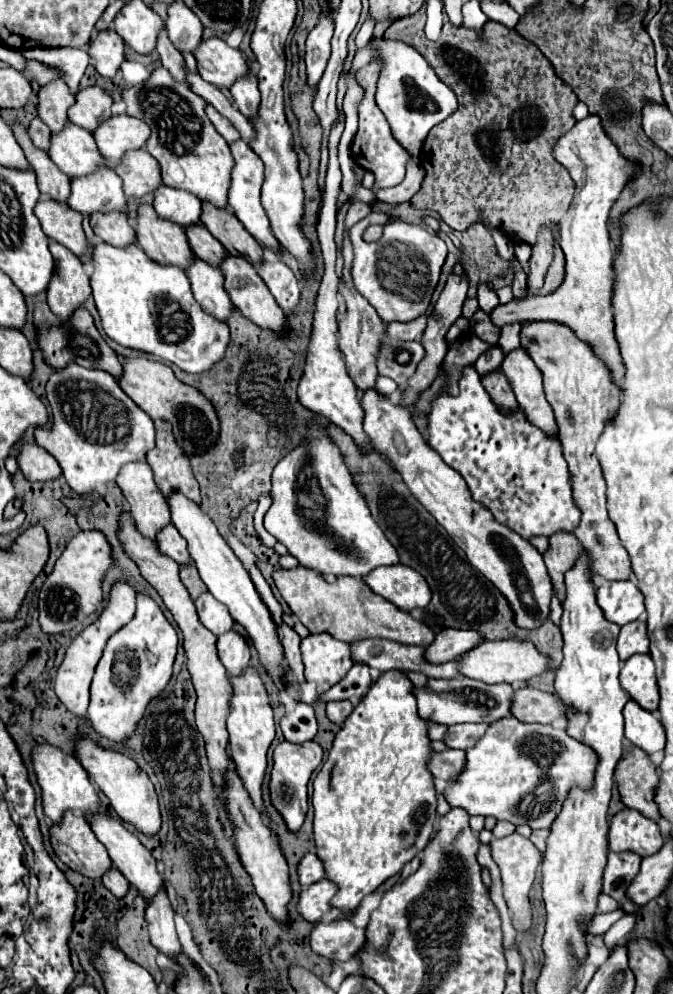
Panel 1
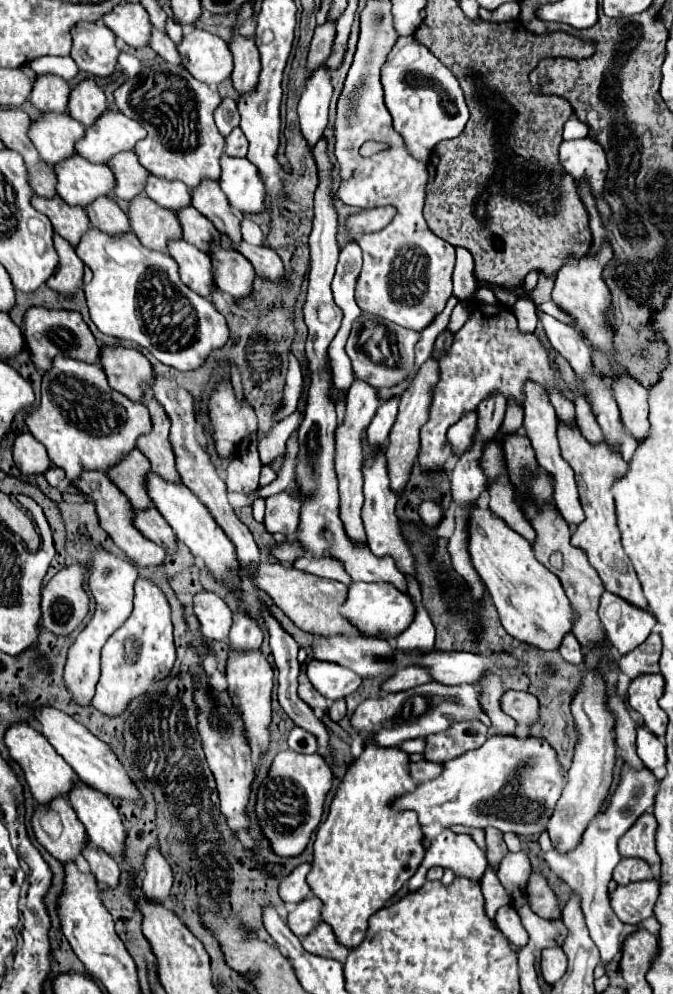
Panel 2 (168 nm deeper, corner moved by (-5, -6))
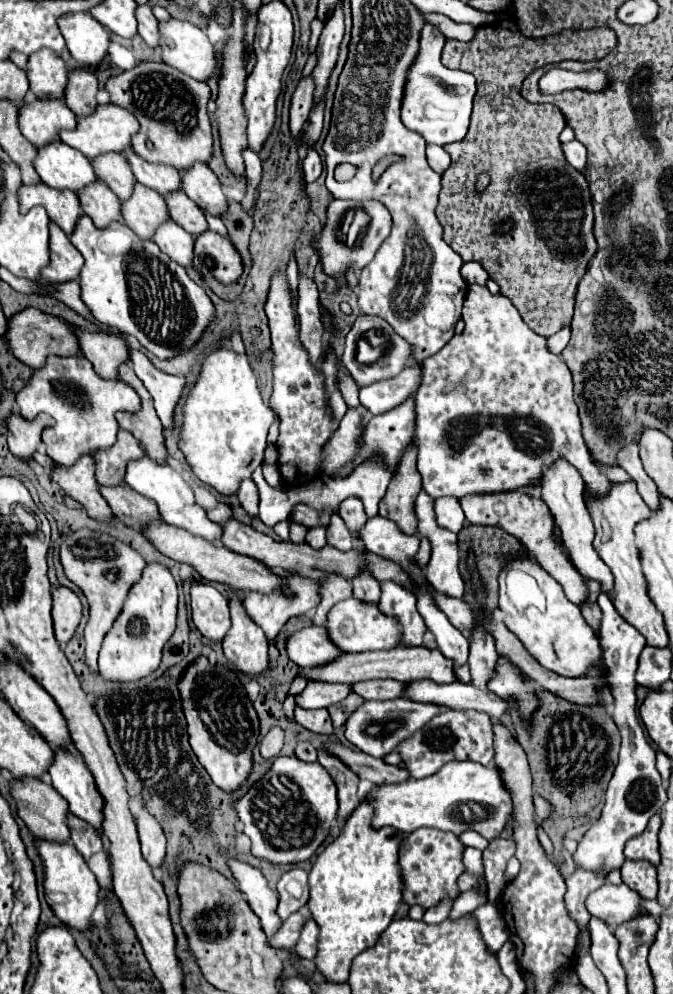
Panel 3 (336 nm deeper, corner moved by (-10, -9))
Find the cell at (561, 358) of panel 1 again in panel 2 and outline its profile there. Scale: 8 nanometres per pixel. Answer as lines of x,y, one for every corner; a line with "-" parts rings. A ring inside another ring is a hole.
559,421
557,437
559,437
559,445
561,445
561,455
569,461
571,469
575,471
579,501
581,501
583,511
585,511
585,521
581,521
577,525
575,533
571,535
571,543
575,547
585,549
591,565
599,573
607,591
625,597
627,601
631,601
637,607
647,609
647,601
641,593
641,585
639,585
639,579
635,575
633,563
623,553
619,529
615,523
615,505
613,505
613,495
611,495
611,483
613,483
613,473
625,473
625,465
627,465
625,459
605,439
601,443
587,441
575,421
573,423

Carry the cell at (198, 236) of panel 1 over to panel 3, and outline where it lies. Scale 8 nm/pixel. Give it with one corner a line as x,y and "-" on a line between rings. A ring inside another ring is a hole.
182,190
170,192
166,196
166,206
168,206
170,218
192,236
198,236
198,232
204,232
208,228
204,212

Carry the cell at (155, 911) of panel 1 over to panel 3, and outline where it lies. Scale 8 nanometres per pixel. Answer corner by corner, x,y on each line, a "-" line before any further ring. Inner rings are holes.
142,808
138,818
138,834
140,834
140,844
142,844
142,854
148,860
148,864
152,866
154,872
160,872
162,860
164,860
164,852
166,852
166,838
164,832
158,824
158,820
146,810

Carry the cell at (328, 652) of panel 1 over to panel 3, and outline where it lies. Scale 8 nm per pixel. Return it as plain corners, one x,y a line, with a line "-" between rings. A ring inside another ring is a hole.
310,682
304,692
296,696
296,706
304,710
314,708
328,708
332,704
338,704
350,694
350,684
314,684

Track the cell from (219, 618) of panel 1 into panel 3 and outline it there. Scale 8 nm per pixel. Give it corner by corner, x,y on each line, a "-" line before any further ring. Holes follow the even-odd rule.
194,584
190,588
190,606
194,626
210,640
222,640
230,630
228,600
212,584

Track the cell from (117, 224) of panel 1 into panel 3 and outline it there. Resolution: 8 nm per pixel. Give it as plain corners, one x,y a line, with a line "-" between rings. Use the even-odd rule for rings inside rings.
102,182
88,184
76,194
80,200
82,212
92,218
96,228
106,228
110,222
122,218
120,200
118,196
114,196
114,192
110,192
110,188
106,188
106,184

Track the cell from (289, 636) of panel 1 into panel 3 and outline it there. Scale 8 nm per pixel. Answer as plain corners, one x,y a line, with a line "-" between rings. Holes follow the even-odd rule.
296,708
296,722
316,734
326,734
326,736
334,734
334,726
330,722
328,710
324,710
324,708
314,710
314,712
304,712
302,708

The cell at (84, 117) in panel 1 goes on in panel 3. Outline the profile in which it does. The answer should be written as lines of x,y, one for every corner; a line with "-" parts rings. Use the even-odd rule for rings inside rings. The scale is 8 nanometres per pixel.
76,68
68,74
68,84
64,92
64,100
76,116
88,116
96,108
98,80
92,72
84,68

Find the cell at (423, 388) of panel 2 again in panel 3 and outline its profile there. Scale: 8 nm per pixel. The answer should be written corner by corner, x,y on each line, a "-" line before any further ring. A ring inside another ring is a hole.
412,444
396,470
396,474
390,480
390,486
386,490
386,496
380,500
380,514
392,522
404,532
404,534
416,534
416,516
414,516
414,500
422,488
420,474
416,470
416,446

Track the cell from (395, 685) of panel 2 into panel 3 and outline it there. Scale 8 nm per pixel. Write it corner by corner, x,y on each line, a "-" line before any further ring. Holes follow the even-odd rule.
366,680
352,684
352,692
358,692
364,700
394,700
404,694
406,684
398,680

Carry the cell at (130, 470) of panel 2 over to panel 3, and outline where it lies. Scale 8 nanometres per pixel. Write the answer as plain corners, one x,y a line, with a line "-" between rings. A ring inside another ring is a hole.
120,428
118,430
118,440
114,442
112,448
96,450
92,454
92,458
96,462
96,480
98,480
98,484
106,484
106,486
122,484
126,462
130,462
130,460
134,460
142,454
144,452
142,452
138,440
128,430

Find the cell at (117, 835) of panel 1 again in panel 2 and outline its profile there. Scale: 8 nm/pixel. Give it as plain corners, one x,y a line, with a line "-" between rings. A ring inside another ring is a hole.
77,781
67,799
71,801
77,817
83,821
91,843
111,857
125,859
127,831
111,799
95,789
87,789
83,781

